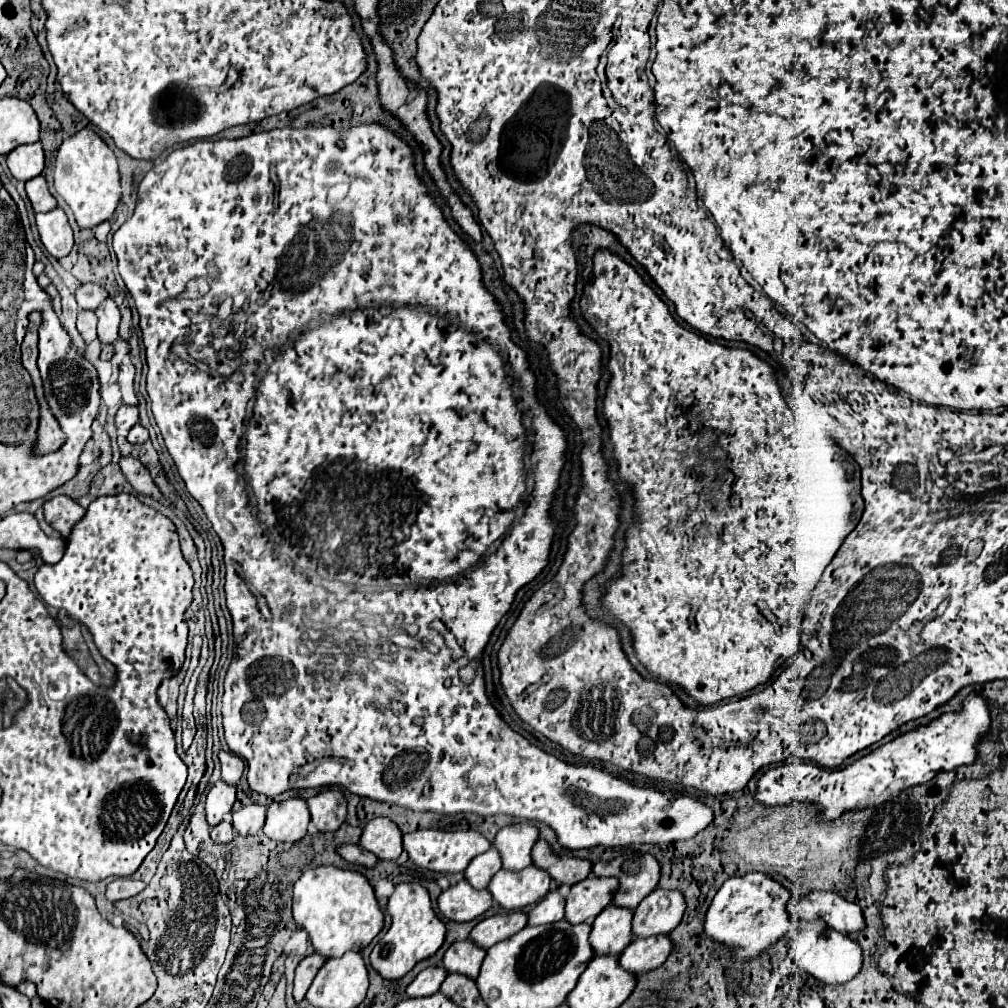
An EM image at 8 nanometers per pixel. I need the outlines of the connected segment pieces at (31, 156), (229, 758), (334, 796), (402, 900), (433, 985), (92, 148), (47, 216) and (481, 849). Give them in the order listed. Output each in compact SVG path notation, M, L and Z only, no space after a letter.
M40 143L20 145L8 153L8 169L18 181L34 179L44 169L44 151Z
M220 751L220 763L222 763L222 781L236 785L244 773L244 761L238 755Z
M336 789L322 791L316 797L310 797L306 803L312 815L312 823L322 833L336 831L346 819L346 799Z
M400 883L396 891L386 903L386 911L392 917L392 925L388 933L380 939L380 943L370 953L372 967L388 981L402 979L418 961L434 955L446 937L444 923L436 917L428 891L418 883Z
M430 967L418 973L418 977L406 987L408 997L428 997L432 993L438 993L442 981L446 979L446 971L442 967Z
M88 127L66 137L56 155L54 189L68 203L82 229L108 221L120 201L120 173L114 151Z
M60 207L48 213L36 213L36 227L40 233L40 241L52 257L60 259L72 251L74 231L66 219L66 213Z
M414 831L404 835L404 849L408 851L408 857L412 863L416 863L422 869L430 869L436 873L460 873L468 867L468 863L490 849L490 841L482 837L476 831Z

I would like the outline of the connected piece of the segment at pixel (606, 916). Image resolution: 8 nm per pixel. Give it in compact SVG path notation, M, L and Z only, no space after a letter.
M608 905L592 923L590 945L594 949L594 955L618 957L620 951L632 941L630 921L632 909Z

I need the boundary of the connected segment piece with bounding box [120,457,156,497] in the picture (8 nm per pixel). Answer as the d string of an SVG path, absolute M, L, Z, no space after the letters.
M132 457L120 459L120 469L122 469L122 473L126 475L126 479L130 481L130 485L132 485L138 493L150 497L150 495L156 491L156 483L152 481L148 469L146 469L138 459L132 459Z

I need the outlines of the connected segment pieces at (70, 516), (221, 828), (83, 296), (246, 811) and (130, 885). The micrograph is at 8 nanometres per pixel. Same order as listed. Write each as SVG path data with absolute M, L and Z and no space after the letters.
M56 495L44 503L46 521L64 535L70 533L72 525L84 515L84 509L68 495Z
M222 823L222 825L216 825L214 829L212 829L212 841L214 843L228 843L228 841L232 841L232 837L234 837L234 831L232 831L232 825L230 823Z
M86 283L86 285L80 285L80 289L76 291L76 299L80 309L96 311L96 307L100 307L108 299L108 293L94 283Z
M248 805L234 813L234 829L238 835L256 835L264 827L266 807Z
M114 879L114 881L108 883L106 897L108 897L110 901L128 899L128 897L138 895L144 887L146 887L144 881L134 881L134 879Z

